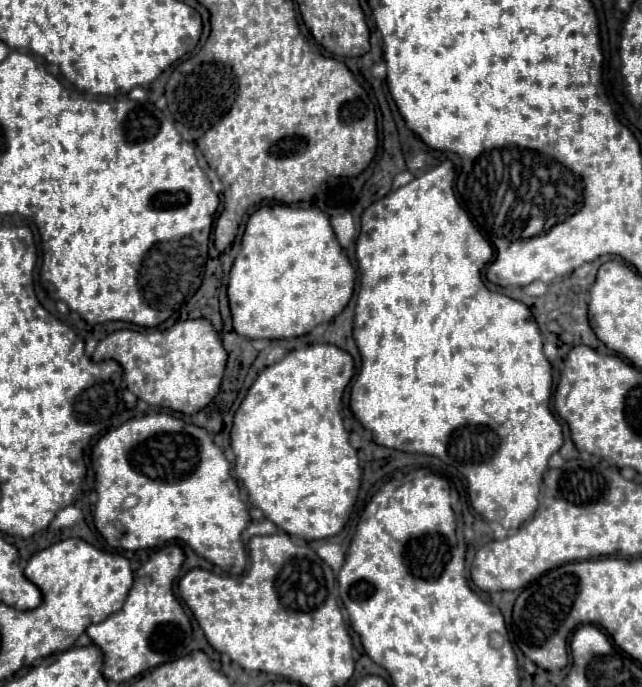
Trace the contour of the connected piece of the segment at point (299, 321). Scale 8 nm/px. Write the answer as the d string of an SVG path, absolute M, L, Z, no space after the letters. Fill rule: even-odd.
M285 204L261 206L245 226L241 252L229 272L227 298L233 318L233 328L245 338L295 338L311 332L315 326L333 320L347 306L355 286L355 270L339 246L329 218L317 208L291 208Z

